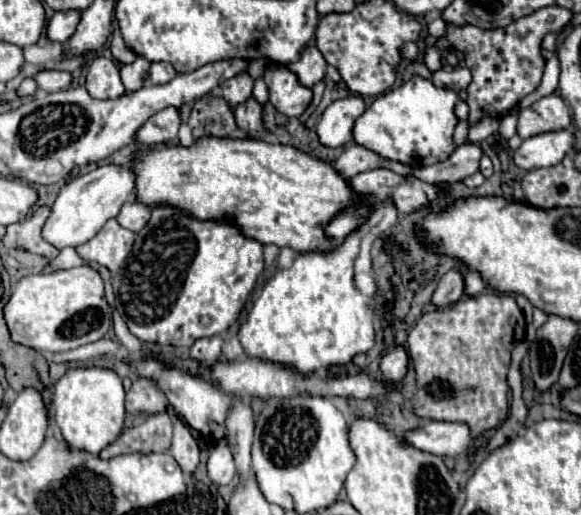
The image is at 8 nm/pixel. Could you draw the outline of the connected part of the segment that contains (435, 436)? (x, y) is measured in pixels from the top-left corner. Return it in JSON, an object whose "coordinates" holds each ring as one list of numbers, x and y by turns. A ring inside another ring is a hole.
{"coordinates":[[425,421,421,427,403,433,403,441,439,457,459,457,469,449,471,437,465,423]]}

